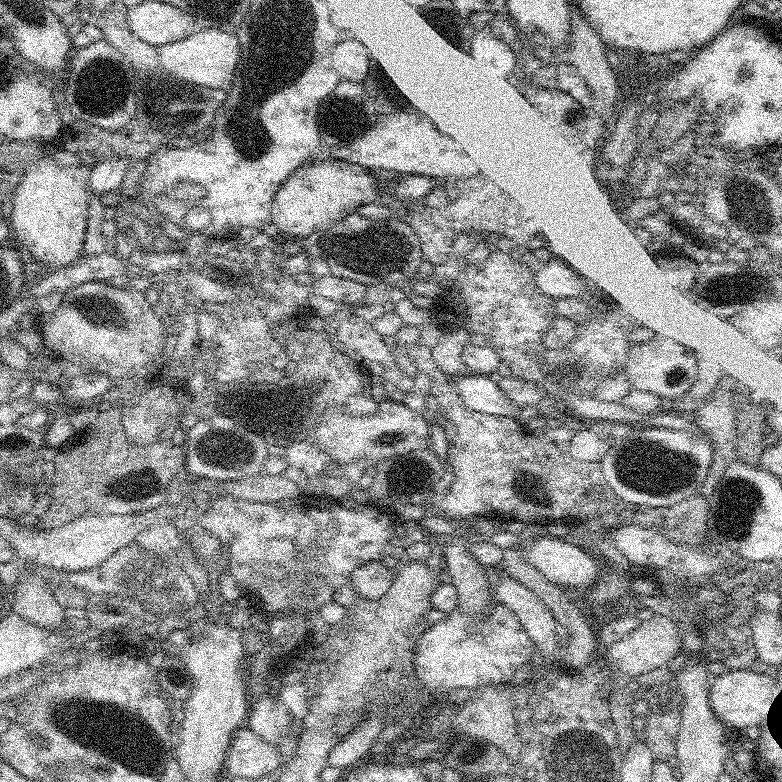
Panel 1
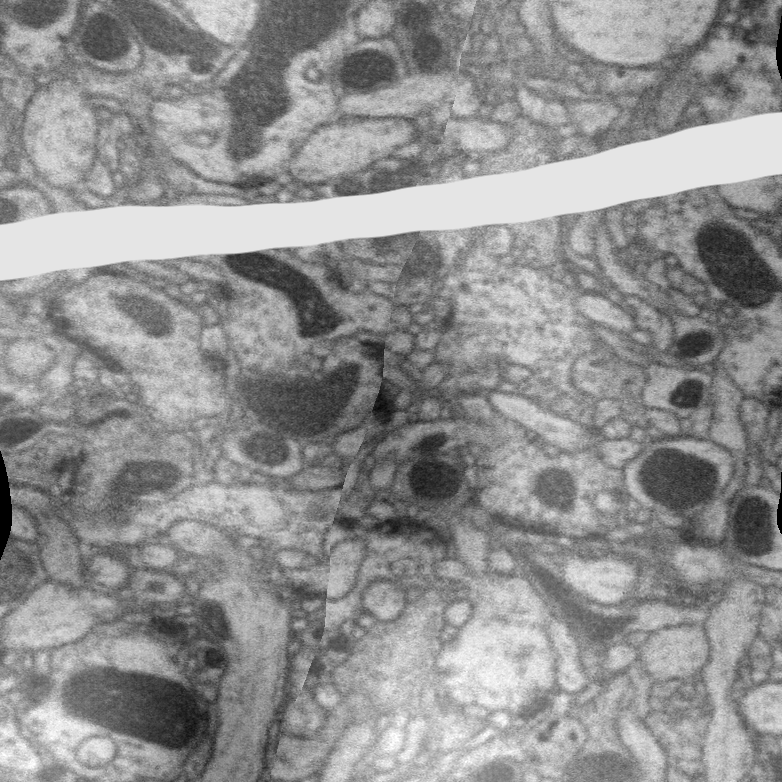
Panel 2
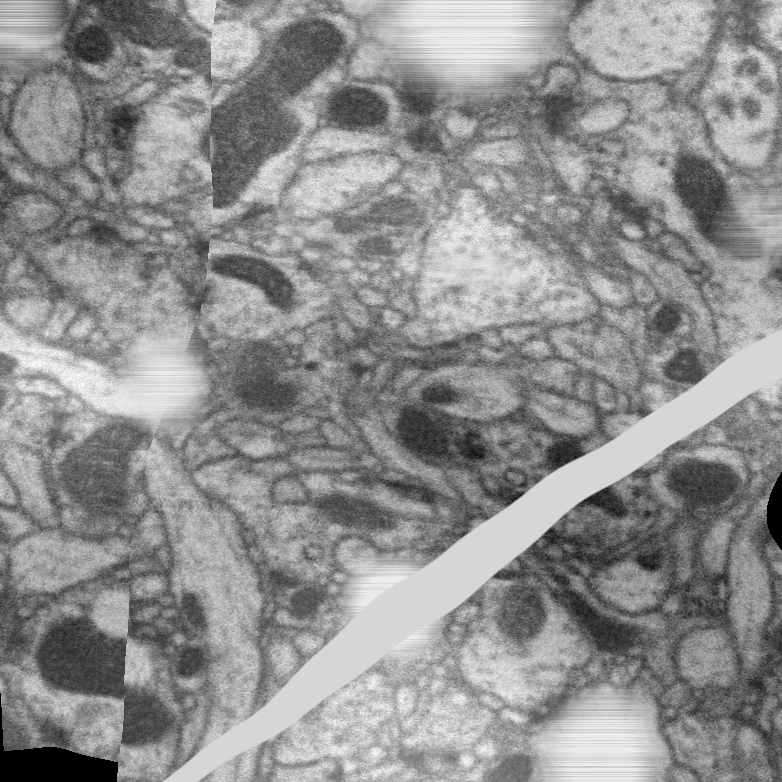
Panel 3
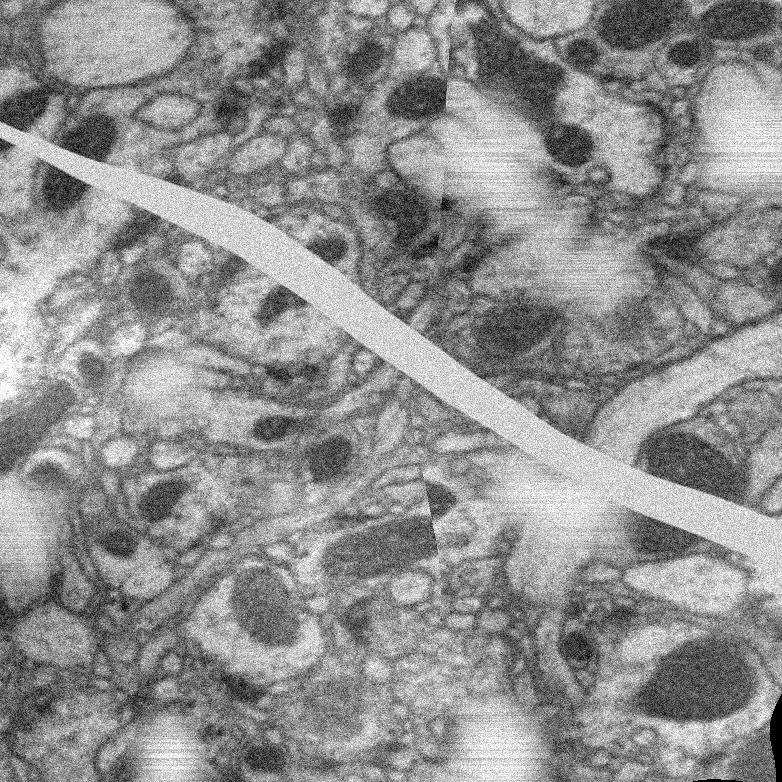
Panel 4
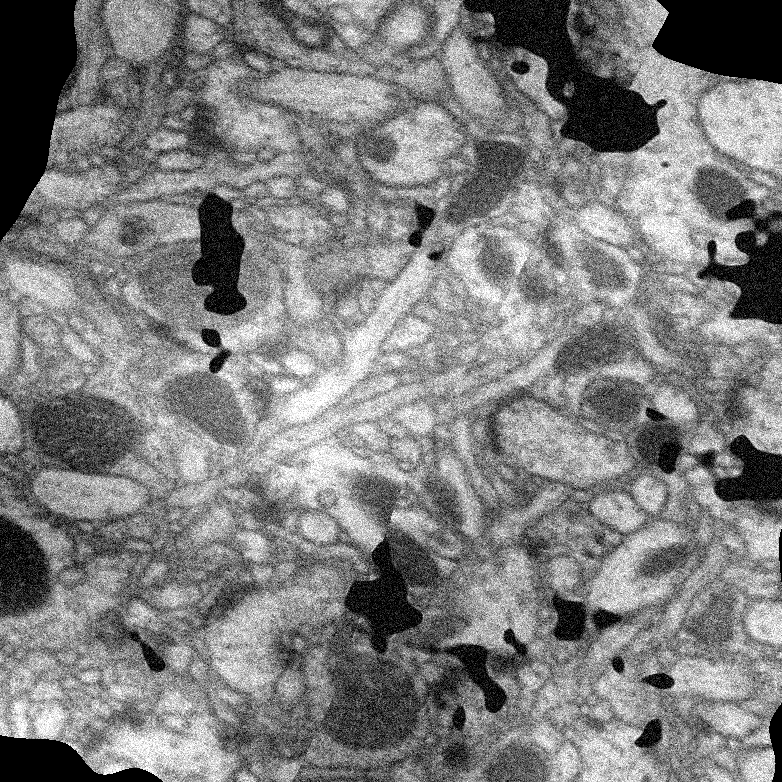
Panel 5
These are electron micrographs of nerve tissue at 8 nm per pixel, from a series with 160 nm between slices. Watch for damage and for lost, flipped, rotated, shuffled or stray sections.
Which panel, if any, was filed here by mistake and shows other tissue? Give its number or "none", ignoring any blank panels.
none

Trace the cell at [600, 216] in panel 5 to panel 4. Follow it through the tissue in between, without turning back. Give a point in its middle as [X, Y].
[264, 151]

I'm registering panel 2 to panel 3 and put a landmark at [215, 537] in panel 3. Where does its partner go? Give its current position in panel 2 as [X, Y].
[241, 549]

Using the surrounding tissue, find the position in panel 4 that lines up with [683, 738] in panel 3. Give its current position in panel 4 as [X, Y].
[105, 722]

